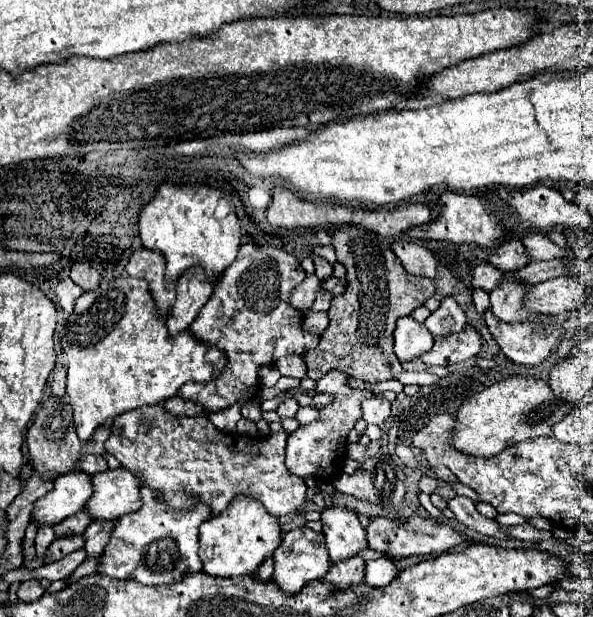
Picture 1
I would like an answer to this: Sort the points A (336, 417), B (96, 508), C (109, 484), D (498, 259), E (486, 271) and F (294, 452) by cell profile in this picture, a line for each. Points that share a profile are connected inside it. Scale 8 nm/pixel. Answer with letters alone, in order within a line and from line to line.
A F
B C
D
E

